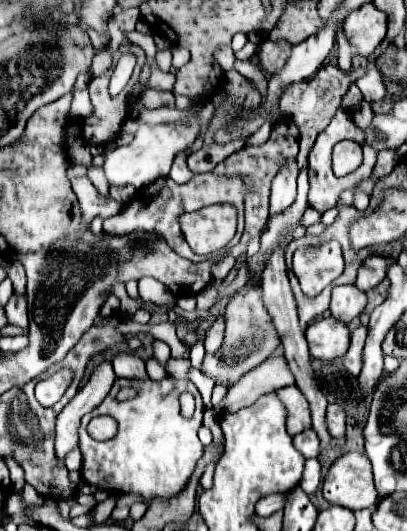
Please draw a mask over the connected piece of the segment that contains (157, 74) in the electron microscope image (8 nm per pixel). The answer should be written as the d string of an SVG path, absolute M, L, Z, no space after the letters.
M151 63L151 79L145 87L155 87L155 89L173 89L176 76L173 73L161 73L155 63Z

